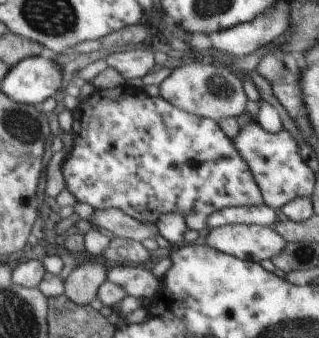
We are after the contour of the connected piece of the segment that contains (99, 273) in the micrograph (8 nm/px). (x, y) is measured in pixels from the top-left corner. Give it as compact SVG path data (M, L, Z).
M85 260L65 280L65 293L76 305L84 306L97 296L98 288L106 279L106 267L100 261Z

